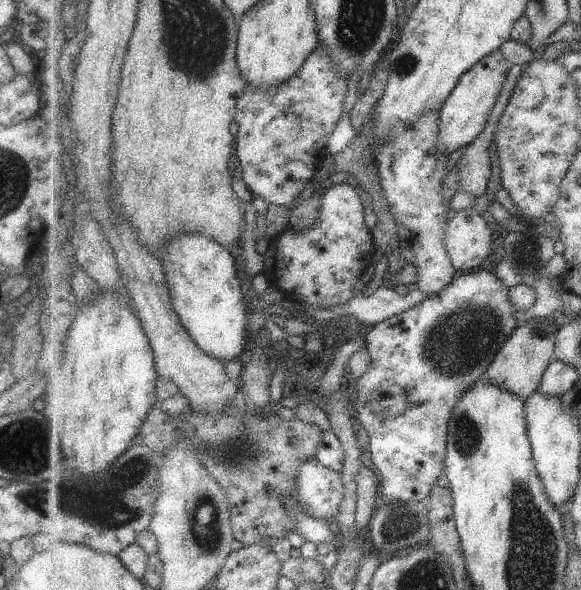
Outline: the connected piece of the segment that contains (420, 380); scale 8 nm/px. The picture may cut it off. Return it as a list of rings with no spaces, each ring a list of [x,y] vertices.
[[[482,269],[476,271],[468,271],[467,273],[458,274],[457,277],[441,292],[440,294],[433,294],[427,299],[424,299],[421,303],[415,305],[411,309],[386,319],[384,322],[375,324],[366,335],[366,347],[370,351],[372,362],[367,370],[367,373],[357,380],[356,391],[358,396],[356,397],[353,413],[355,417],[355,423],[359,427],[363,427],[368,433],[370,442],[370,459],[374,464],[374,467],[379,471],[380,486],[381,486],[381,501],[385,501],[383,504],[392,504],[393,502],[413,503],[413,502],[425,502],[427,503],[431,490],[436,486],[437,479],[445,471],[445,461],[447,453],[447,434],[450,429],[450,421],[454,415],[454,409],[466,393],[471,390],[474,385],[481,379],[483,375],[490,369],[491,364],[495,361],[496,356],[502,350],[504,343],[511,337],[511,334],[515,333],[515,330],[520,326],[520,322],[515,317],[516,307],[511,303],[510,289],[507,287],[495,273],[490,273]]]

